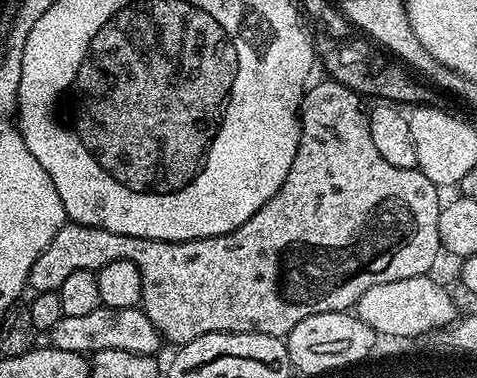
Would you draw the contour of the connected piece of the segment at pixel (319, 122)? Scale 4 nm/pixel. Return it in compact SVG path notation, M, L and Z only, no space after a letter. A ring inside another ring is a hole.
M325 81L326 83L318 83L309 88L302 96L302 105L300 108L300 122L302 124L302 132L300 133L300 141L296 149L296 157L292 161L292 169L288 169L288 177L284 177L284 185L280 185L280 189L270 198L270 200L261 207L256 213L252 213L252 217L248 217L248 221L244 221L244 225L237 227L235 231L229 231L223 235L213 235L212 237L204 237L203 239L193 239L192 241L184 241L177 243L176 241L156 241L155 239L145 239L144 237L128 237L124 233L108 233L108 229L96 229L88 225L80 225L79 223L71 223L69 221L63 223L60 230L56 233L54 240L48 245L48 249L44 249L44 253L40 253L40 257L36 257L36 261L30 270L28 280L29 286L35 292L40 291L57 291L60 285L64 285L64 281L70 274L77 271L92 271L97 273L104 265L108 265L108 261L132 261L132 265L136 265L136 269L140 269L140 277L142 278L142 301L141 309L148 317L148 321L152 321L152 325L158 331L159 336L163 340L166 339L173 345L181 345L196 341L196 337L204 337L208 333L216 333L217 331L227 331L228 333L264 333L265 335L276 335L285 337L292 329L296 329L296 325L300 325L300 321L304 321L304 317L308 317L312 313L332 313L333 311L350 311L357 304L360 297L364 297L364 293L368 293L368 289L372 289L372 285L384 285L388 281L404 281L404 277L420 277L421 275L430 275L433 272L434 262L437 261L438 255L443 254L442 242L440 241L440 213L442 212L443 200L438 199L440 189L432 181L428 181L428 177L424 177L424 173L417 169L396 169L396 165L384 161L384 157L380 157L380 153L376 153L376 145L372 141L372 133L370 132L370 116L367 108L362 108L364 104L363 96L357 95L352 89L348 89L344 85L333 81Z

